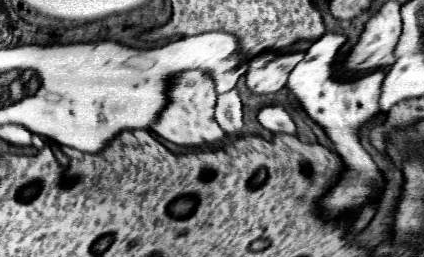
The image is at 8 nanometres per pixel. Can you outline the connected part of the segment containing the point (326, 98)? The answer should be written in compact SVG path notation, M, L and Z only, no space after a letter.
M325 33L319 41L315 41L307 49L305 59L291 71L287 81L287 89L301 101L309 117L315 119L327 131L327 135L335 143L335 151L341 155L347 167L341 175L341 181L321 199L323 215L327 219L335 219L341 213L347 213L349 209L369 203L371 199L381 195L381 189L377 187L377 183L383 179L381 169L375 165L371 155L359 143L357 131L367 119L379 113L377 101L381 95L381 83L383 83L385 71L371 71L357 79L345 79L345 81L335 79L333 67L339 49L345 45L345 41L347 41L345 33Z

